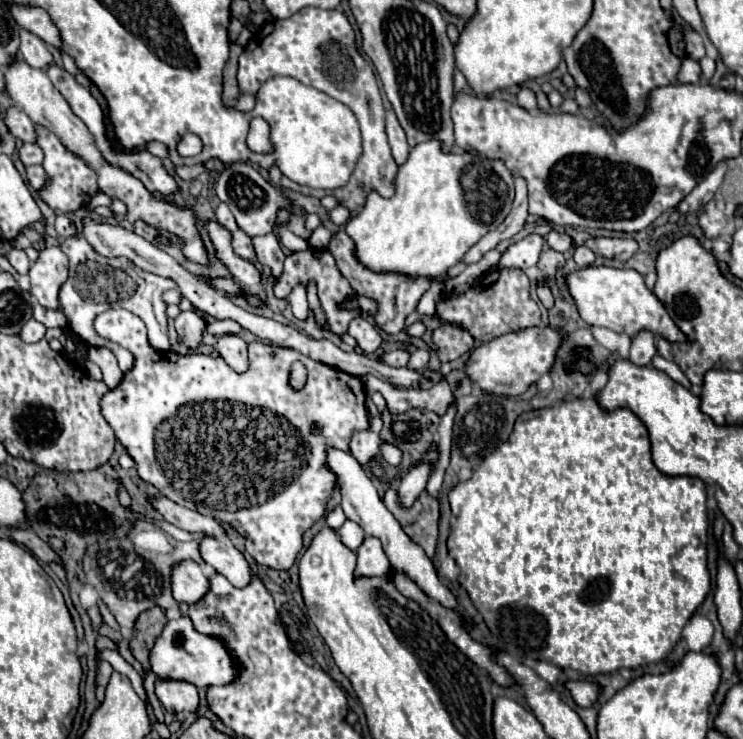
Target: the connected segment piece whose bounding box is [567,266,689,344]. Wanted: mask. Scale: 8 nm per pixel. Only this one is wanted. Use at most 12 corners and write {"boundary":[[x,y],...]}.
{"boundary":[[637,270],[567,276],[591,326],[689,342]]}

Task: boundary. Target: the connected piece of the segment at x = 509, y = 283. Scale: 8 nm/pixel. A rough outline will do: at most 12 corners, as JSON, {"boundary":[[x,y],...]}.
{"boundary":[[495,268],[437,316],[481,342],[541,324],[529,280]]}

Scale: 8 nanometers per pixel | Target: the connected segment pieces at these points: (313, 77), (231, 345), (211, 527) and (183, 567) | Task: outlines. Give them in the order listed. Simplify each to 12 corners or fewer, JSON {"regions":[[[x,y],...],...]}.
{"regions":[[[343,10],[263,24],[239,56],[241,92],[291,76],[347,104],[363,154],[333,194],[359,212],[389,198],[397,164],[373,66]],[[221,336],[215,350],[239,374],[247,372],[247,344]],[[151,498],[167,522],[185,532],[221,538],[217,520],[173,500]],[[179,562],[173,598],[195,604],[209,594],[199,564]]]}

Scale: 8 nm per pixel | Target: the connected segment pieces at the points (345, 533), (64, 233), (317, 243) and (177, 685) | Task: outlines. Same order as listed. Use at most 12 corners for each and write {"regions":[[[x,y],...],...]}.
{"regions":[[[345,520],[339,528],[341,542],[357,550],[365,538],[361,526]],[[57,216],[55,230],[59,238],[69,238],[75,232],[67,216]],[[325,226],[313,230],[309,246],[327,248],[333,236]],[[157,678],[155,694],[169,712],[195,712],[197,688],[185,680]]]}

